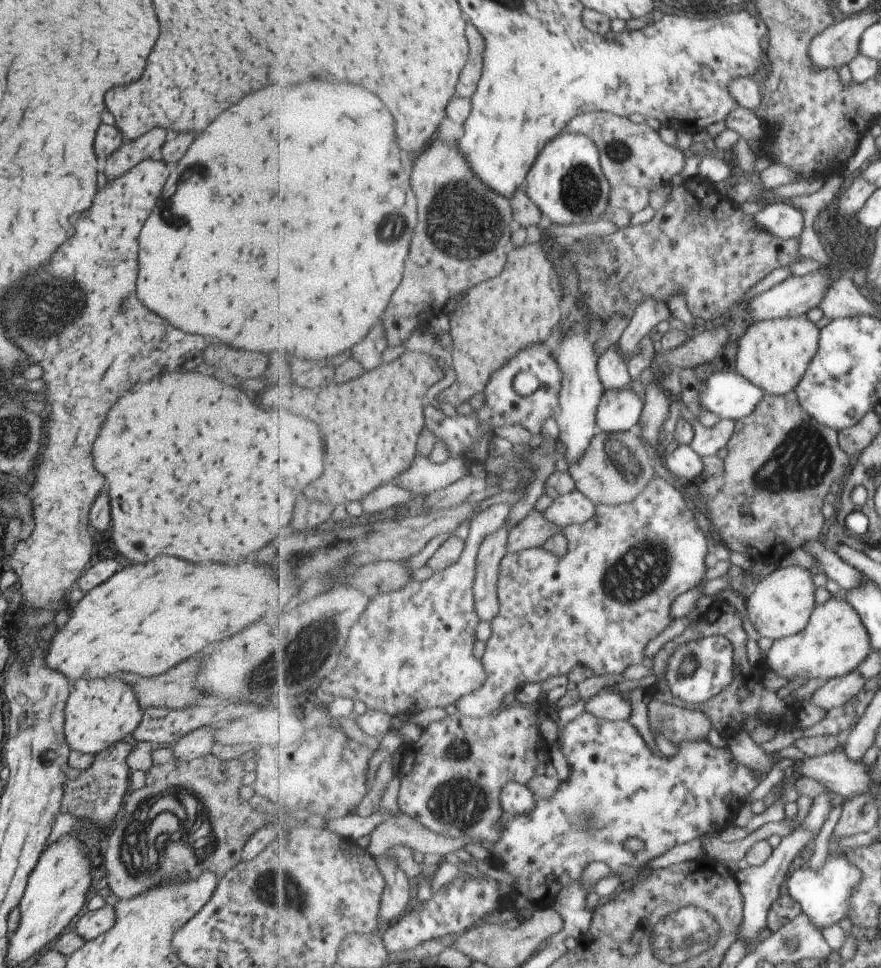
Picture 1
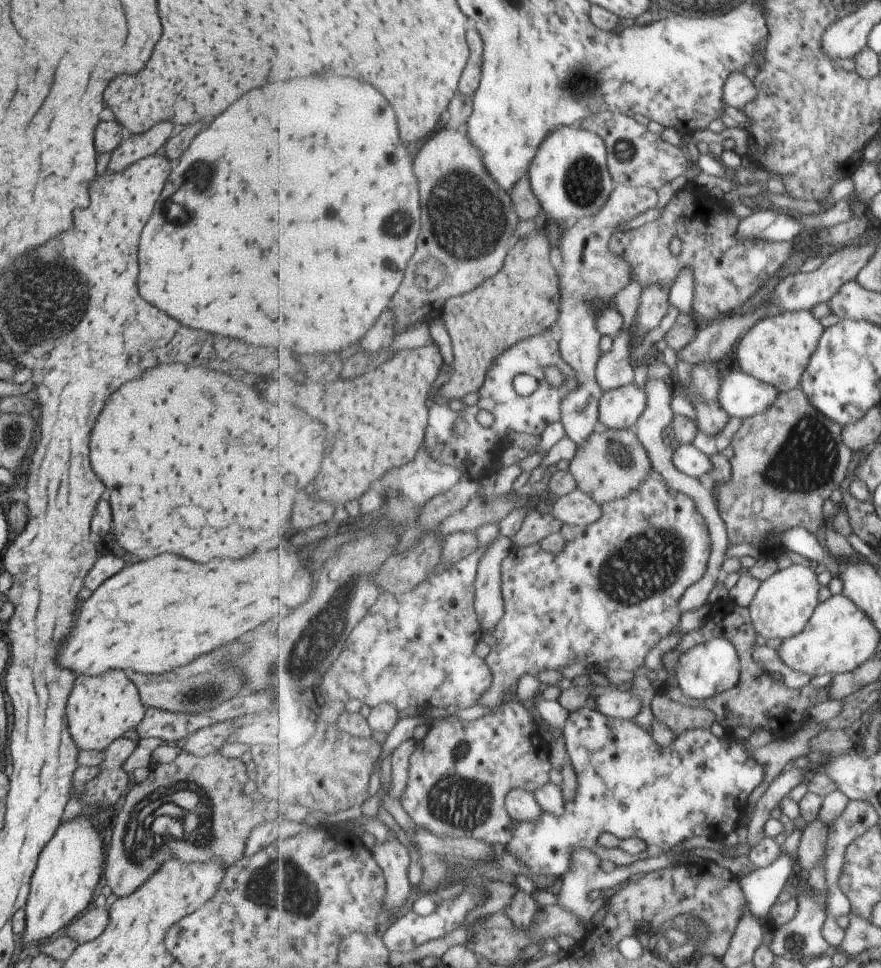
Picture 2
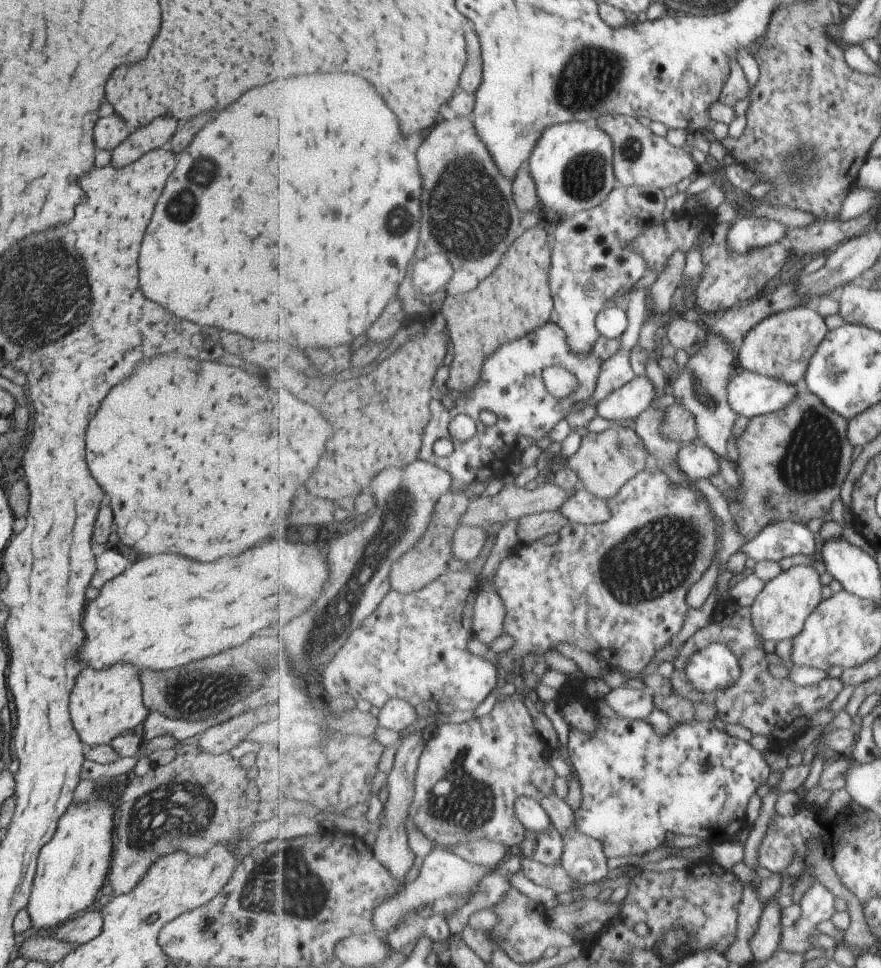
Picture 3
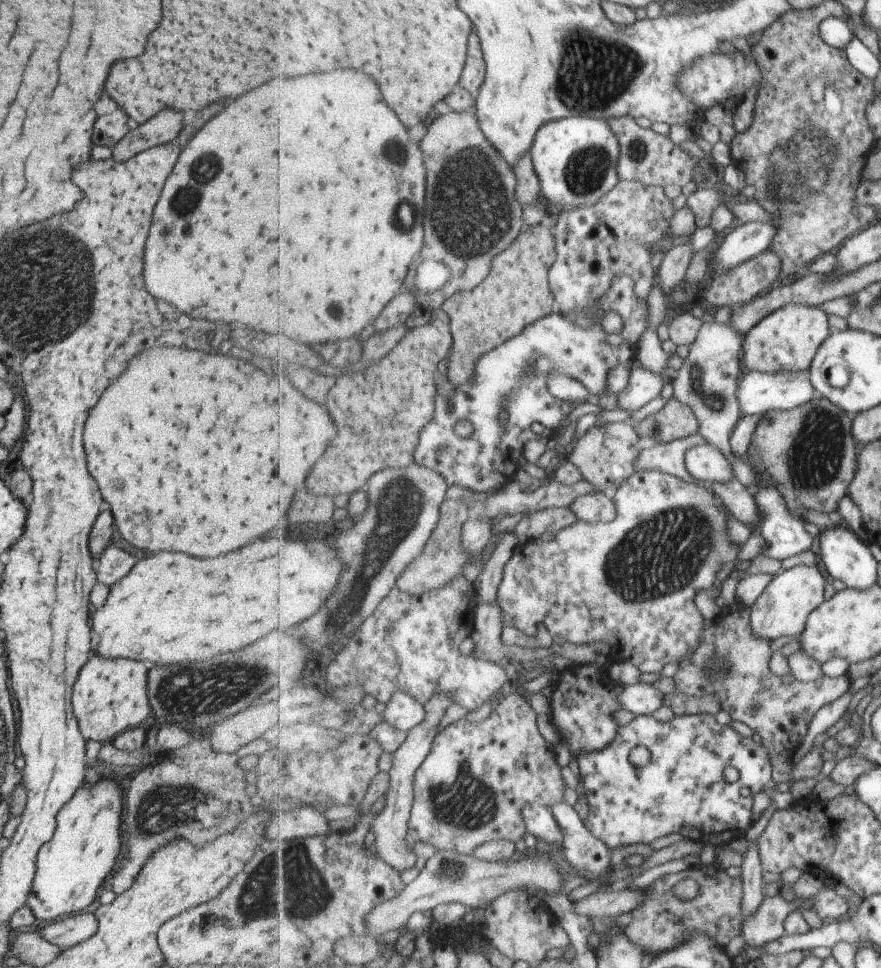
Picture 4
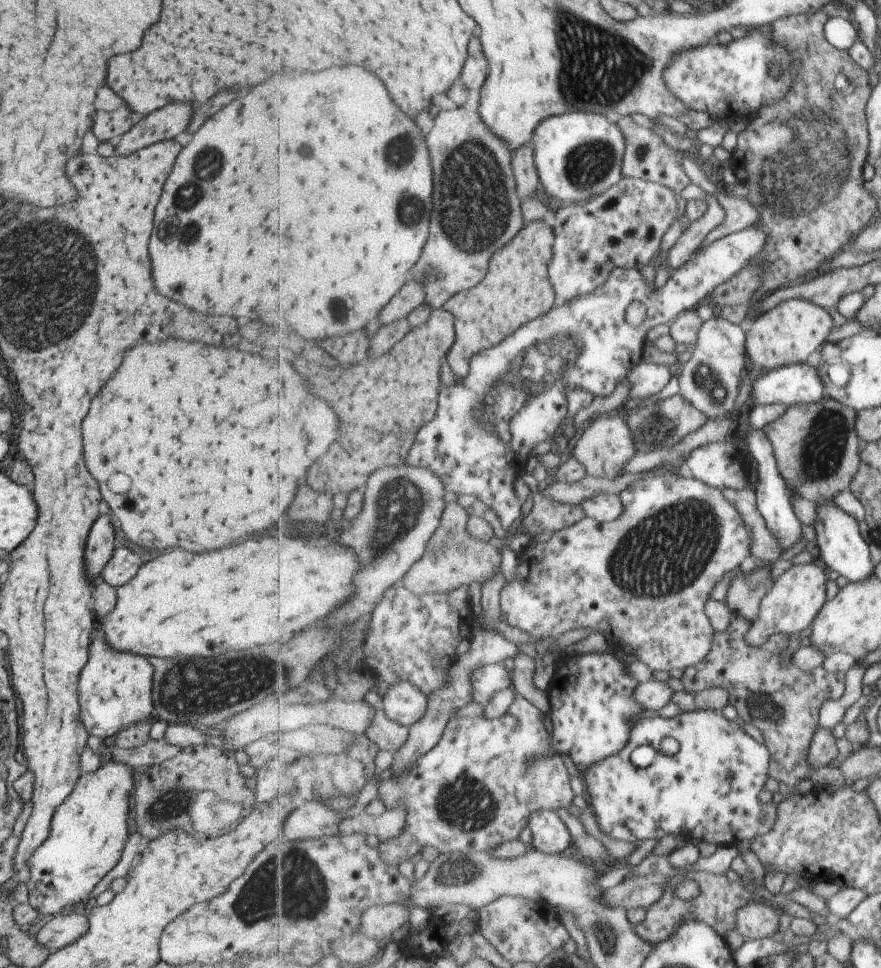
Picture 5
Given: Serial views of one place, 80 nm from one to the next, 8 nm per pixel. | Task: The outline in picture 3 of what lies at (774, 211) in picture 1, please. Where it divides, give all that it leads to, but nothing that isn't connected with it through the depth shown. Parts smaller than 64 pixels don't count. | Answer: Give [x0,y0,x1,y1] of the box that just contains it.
[726,215,789,255]

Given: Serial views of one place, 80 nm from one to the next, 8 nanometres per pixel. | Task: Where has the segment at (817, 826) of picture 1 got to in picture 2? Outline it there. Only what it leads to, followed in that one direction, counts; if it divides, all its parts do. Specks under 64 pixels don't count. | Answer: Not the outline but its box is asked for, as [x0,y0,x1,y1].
[740,855,793,922]

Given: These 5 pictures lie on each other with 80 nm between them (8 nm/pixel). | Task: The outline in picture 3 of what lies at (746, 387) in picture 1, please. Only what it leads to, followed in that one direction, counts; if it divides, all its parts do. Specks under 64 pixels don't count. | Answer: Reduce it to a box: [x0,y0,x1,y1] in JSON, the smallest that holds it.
[728,368,803,419]

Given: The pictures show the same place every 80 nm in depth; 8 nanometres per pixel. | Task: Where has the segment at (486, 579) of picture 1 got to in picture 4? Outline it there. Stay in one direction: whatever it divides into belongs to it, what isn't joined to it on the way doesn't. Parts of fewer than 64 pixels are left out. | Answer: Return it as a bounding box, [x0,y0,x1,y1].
[471,602,533,663]

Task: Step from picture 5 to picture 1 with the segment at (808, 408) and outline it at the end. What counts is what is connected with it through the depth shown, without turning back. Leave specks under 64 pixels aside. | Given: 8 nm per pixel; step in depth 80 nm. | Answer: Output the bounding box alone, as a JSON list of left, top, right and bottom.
[700,391,850,562]

